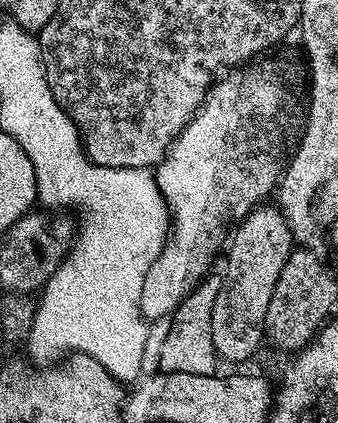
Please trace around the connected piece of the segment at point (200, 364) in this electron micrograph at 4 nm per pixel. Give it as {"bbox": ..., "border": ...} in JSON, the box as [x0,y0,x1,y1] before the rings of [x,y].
{"bbox":[158,273,223,375],"border":[[[211,273],[202,283],[187,295],[185,301],[175,309],[168,326],[166,337],[158,355],[159,366],[169,372],[193,373],[194,375],[212,375],[219,365],[219,358],[213,345],[212,315],[214,302],[220,292],[223,278]]]}

